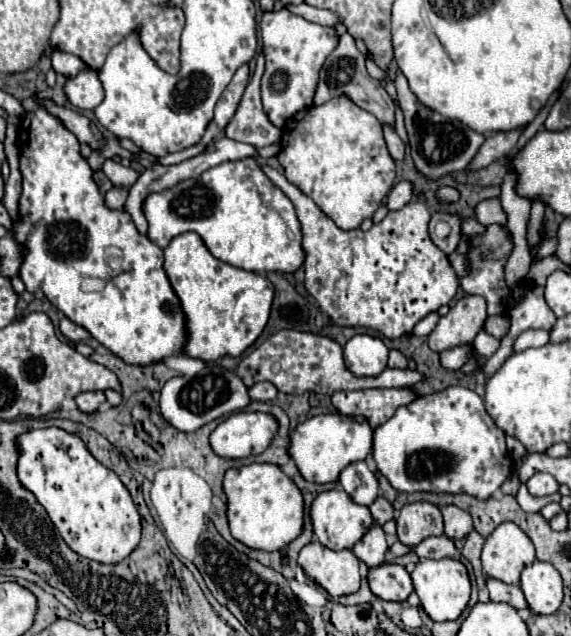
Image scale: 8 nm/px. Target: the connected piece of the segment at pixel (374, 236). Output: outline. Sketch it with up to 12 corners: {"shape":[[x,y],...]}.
{"shape":[[270,166],[294,204],[306,290],[338,326],[386,338],[458,290],[420,200],[340,230]]}

